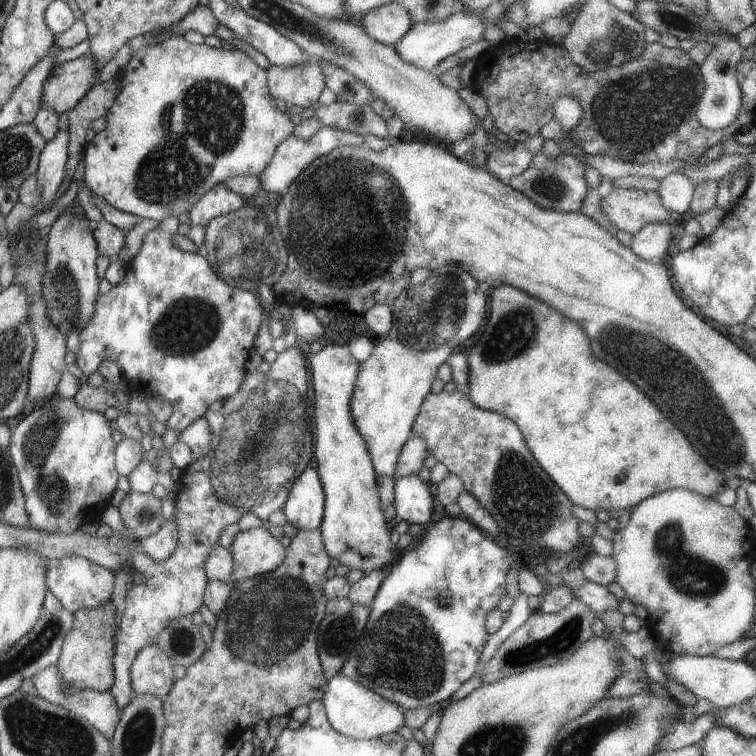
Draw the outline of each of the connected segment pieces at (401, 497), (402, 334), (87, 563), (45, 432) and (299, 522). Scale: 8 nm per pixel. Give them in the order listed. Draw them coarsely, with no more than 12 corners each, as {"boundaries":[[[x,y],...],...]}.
{"boundaries":[[[418,475],[395,480],[395,518],[428,525],[434,498]],[[464,270],[411,272],[352,400],[394,476],[439,366],[487,326]],[[87,557],[47,560],[47,590],[71,613],[108,604],[115,573]],[[59,394],[8,452],[33,531],[98,521],[116,490],[108,420]],[[318,469],[295,480],[287,522],[311,531],[323,524],[326,494]]]}

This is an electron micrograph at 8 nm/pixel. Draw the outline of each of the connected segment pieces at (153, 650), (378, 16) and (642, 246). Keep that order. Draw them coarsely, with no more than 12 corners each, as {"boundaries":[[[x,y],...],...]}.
{"boundaries":[[[157,645],[131,668],[138,695],[163,699],[173,687],[172,662]],[[394,1],[369,10],[357,24],[394,46],[410,30],[409,12]],[[652,223],[633,235],[630,248],[660,259],[674,242],[672,223]]]}

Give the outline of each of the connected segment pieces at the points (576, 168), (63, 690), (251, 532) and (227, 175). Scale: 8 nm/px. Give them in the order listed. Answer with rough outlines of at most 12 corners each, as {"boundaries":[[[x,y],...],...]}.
{"boundaries":[[[541,151],[507,183],[541,207],[578,213],[584,164]],[[49,666],[37,694],[80,715],[111,739],[121,710],[110,690],[66,685]],[[260,526],[240,531],[230,550],[232,586],[275,571],[287,550]],[[240,49],[120,75],[83,181],[161,222],[260,177],[294,124]]]}

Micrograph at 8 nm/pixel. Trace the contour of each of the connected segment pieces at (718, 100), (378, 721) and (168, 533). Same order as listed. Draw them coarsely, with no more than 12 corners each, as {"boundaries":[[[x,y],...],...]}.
{"boundaries":[[[747,46],[713,47],[699,69],[705,82],[696,118],[715,131],[742,108],[736,66]],[[340,674],[322,701],[353,739],[396,733],[397,704]],[[174,518],[156,534],[140,540],[152,560],[166,560],[176,550],[179,534]]]}

